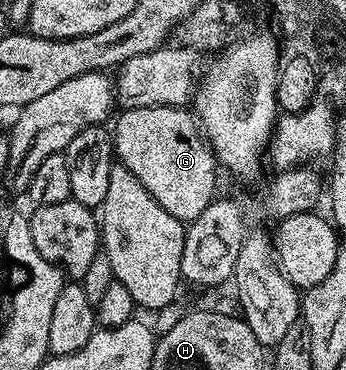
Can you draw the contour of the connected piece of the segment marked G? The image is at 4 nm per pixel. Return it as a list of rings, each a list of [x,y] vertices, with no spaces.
[[[159,106],[130,108],[121,115],[115,119],[114,129],[114,154],[119,165],[134,172],[142,188],[146,188],[170,216],[185,224],[193,222],[218,194],[218,163],[195,113],[183,106]]]

